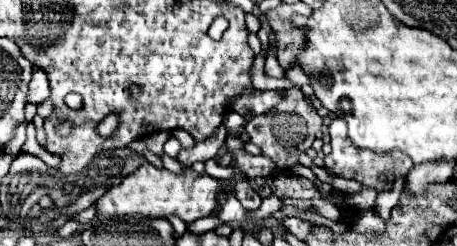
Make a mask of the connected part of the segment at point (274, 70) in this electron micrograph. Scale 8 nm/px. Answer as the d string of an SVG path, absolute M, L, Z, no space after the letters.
M269 43L268 55L265 58L265 65L264 71L267 75L274 77L274 78L284 78L285 77L285 70L280 66L277 57L276 57L276 50L274 47Z

